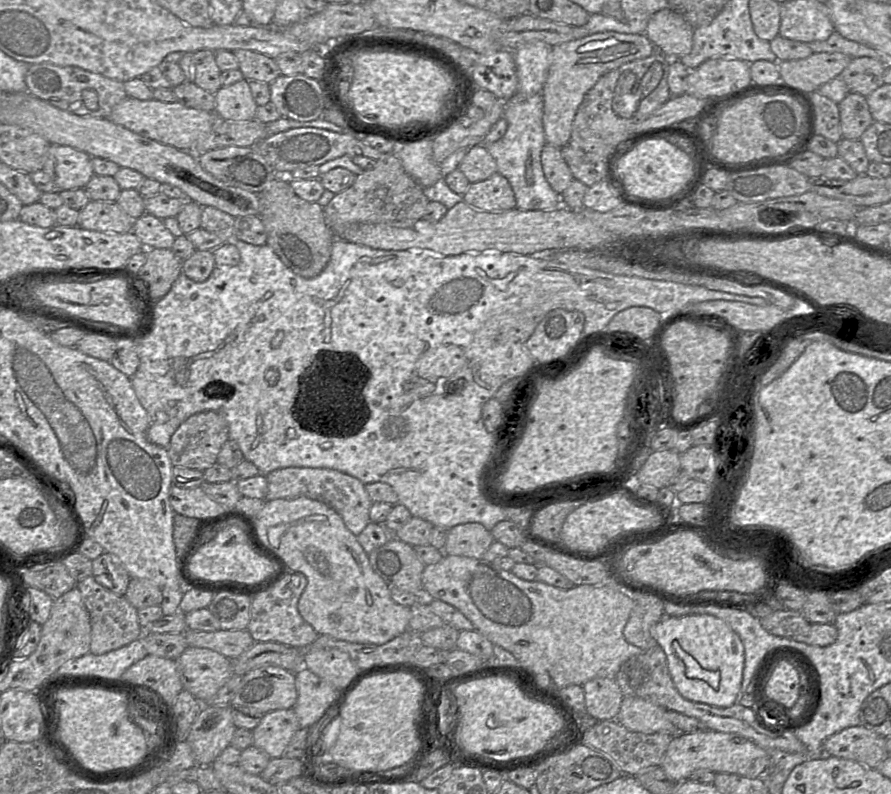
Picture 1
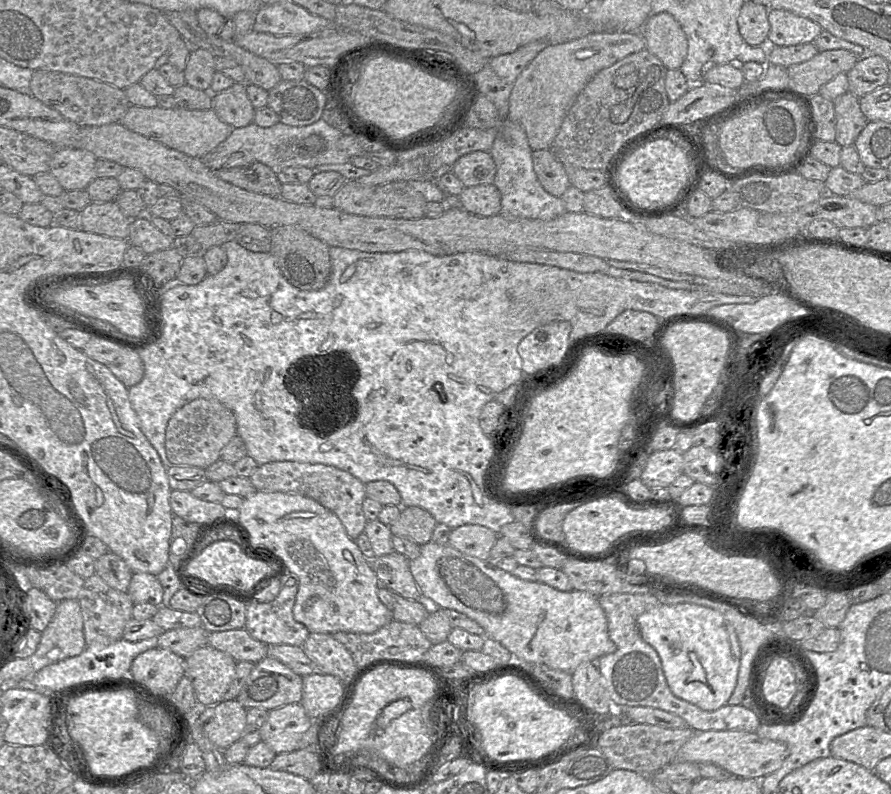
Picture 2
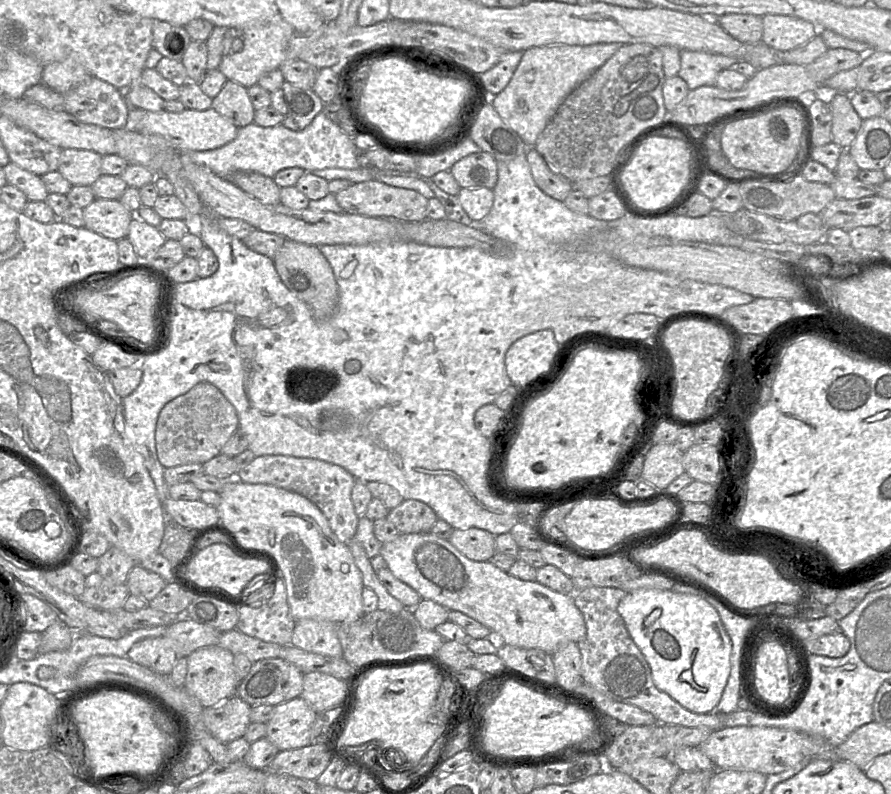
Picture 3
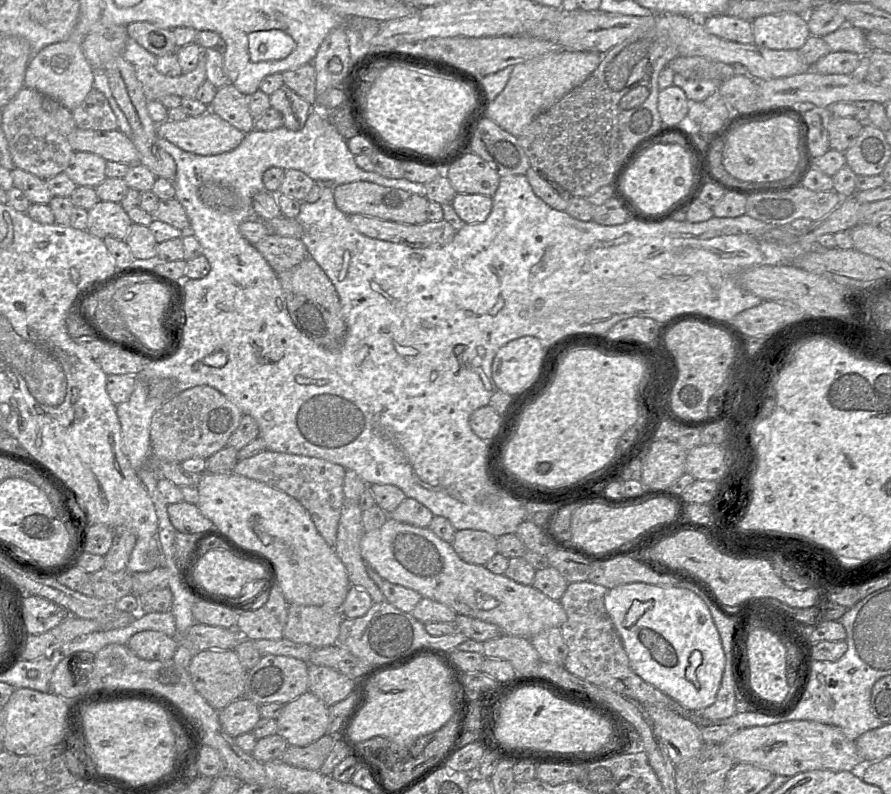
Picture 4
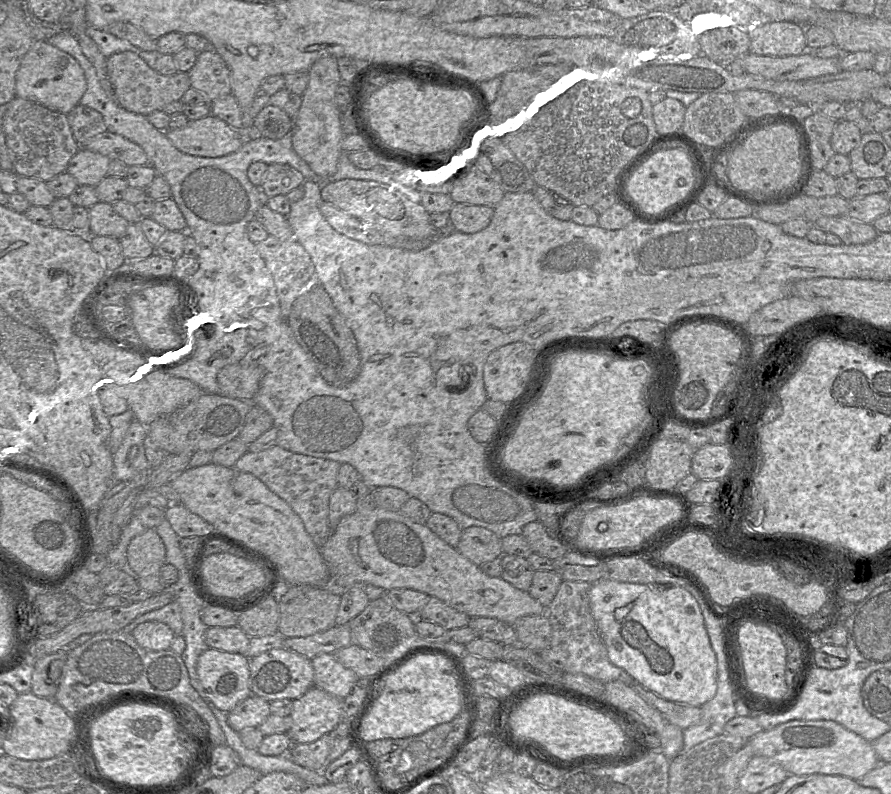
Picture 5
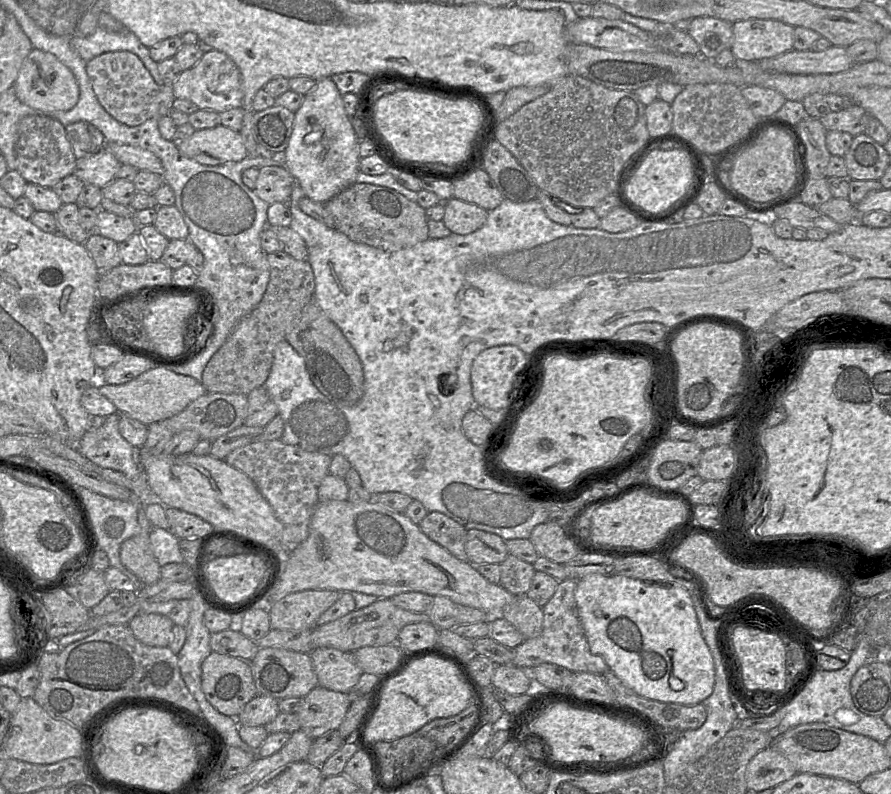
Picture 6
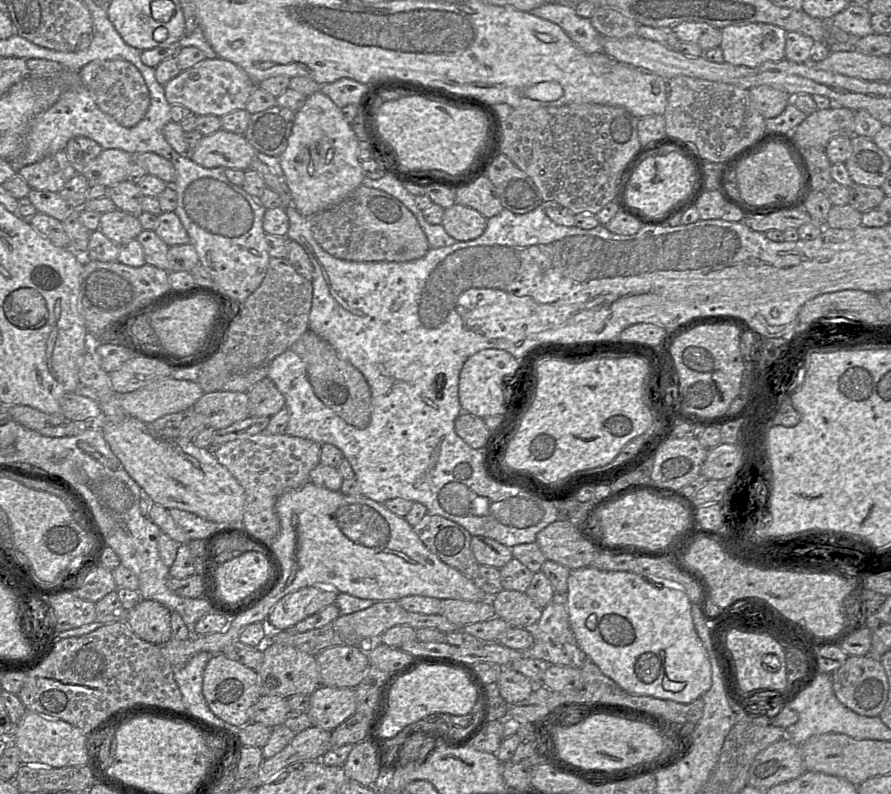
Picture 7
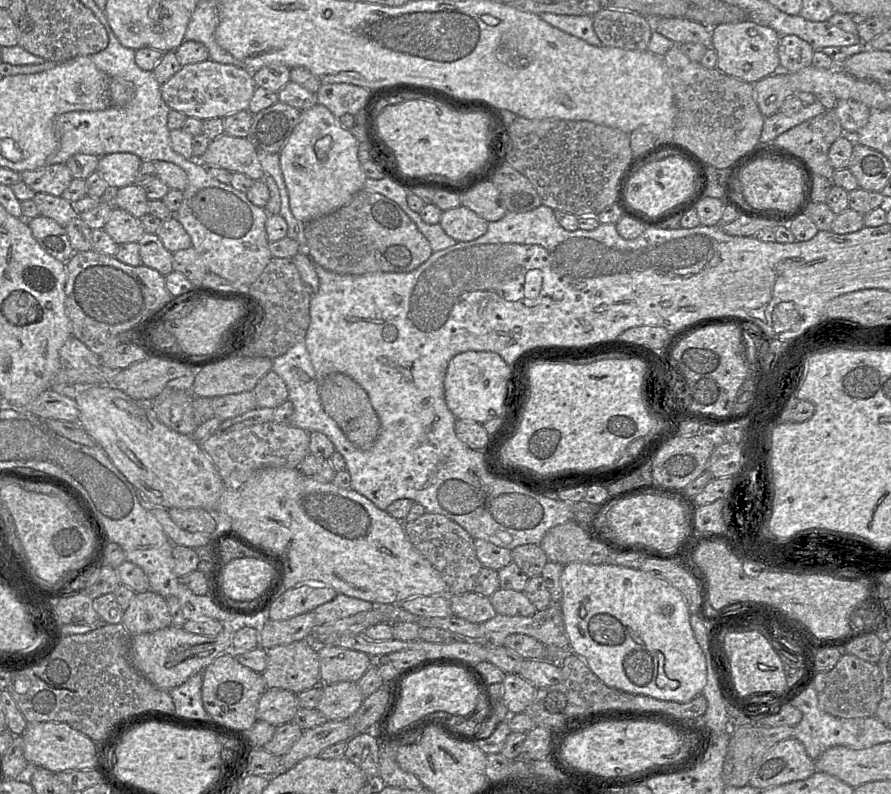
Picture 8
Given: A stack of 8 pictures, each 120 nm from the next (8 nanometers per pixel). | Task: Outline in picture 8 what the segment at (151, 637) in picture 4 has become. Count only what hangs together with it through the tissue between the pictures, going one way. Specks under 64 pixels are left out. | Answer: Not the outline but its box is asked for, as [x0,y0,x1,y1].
[122,589,170,636]

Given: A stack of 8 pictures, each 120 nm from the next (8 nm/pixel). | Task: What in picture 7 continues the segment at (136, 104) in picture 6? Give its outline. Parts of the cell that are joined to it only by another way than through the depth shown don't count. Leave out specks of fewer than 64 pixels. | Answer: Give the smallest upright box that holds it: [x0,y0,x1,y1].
[79,60,150,128]

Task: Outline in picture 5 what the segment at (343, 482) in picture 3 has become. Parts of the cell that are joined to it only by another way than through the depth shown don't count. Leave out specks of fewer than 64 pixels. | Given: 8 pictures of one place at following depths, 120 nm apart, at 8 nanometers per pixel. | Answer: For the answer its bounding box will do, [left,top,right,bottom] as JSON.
[234,445,340,548]

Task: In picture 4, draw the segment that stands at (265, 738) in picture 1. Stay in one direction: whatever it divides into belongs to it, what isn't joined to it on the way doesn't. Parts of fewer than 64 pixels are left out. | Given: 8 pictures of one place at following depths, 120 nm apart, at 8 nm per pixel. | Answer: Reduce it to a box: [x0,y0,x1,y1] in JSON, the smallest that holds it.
[277,691,329,746]

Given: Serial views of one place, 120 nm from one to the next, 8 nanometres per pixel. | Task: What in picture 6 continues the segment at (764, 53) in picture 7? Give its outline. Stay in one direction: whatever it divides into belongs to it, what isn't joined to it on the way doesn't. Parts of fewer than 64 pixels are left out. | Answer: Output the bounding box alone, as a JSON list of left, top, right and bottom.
[730,19,794,62]

